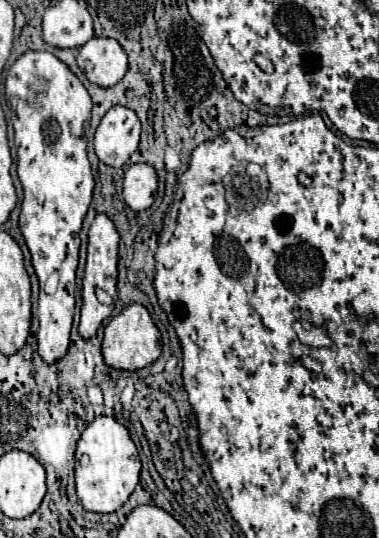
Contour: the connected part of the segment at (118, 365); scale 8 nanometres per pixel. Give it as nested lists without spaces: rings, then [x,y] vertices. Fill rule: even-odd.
[[[131,304],[121,314],[117,314],[105,328],[101,352],[105,364],[115,370],[133,372],[153,364],[161,356],[161,344],[159,344],[159,330],[153,324],[147,308],[141,304]]]

